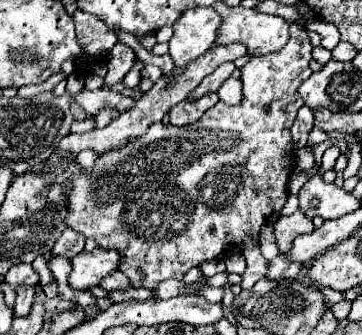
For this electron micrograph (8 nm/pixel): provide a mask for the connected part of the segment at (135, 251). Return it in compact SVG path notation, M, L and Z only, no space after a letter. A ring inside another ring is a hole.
M291 24L289 30L291 38L279 52L251 58L243 66L243 104L235 110L217 102L203 114L203 120L195 124L153 124L133 146L101 154L93 172L85 172L77 164L57 176L59 184L71 176L75 182L69 192L71 214L65 224L85 238L93 238L99 248L119 250L123 254L119 270L129 276L133 288L143 286L153 290L163 280L181 280L189 268L201 262L225 258L226 254L234 252L242 254L246 260L247 269L240 283L243 290L251 289L267 274L267 260L259 248L259 234L267 218L281 212L287 200L287 182L295 152L291 126L297 118L297 110L305 104L297 90L303 80L311 76L309 62L313 46L309 36L299 24Z

